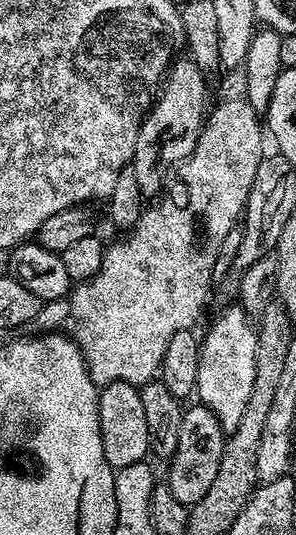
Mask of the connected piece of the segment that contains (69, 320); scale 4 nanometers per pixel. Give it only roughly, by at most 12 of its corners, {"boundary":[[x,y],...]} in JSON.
{"boundary":[[243,96],[43,303],[97,388],[159,375],[266,156]]}

